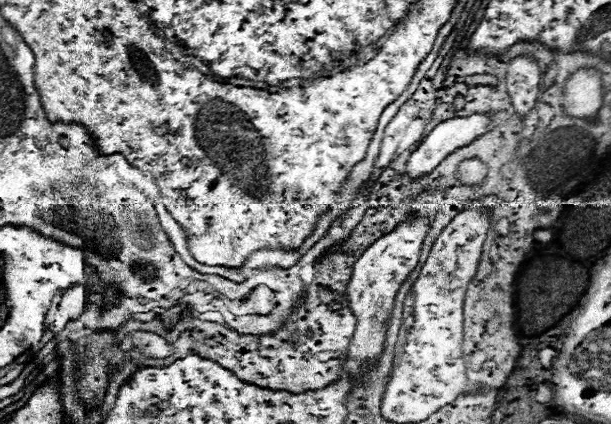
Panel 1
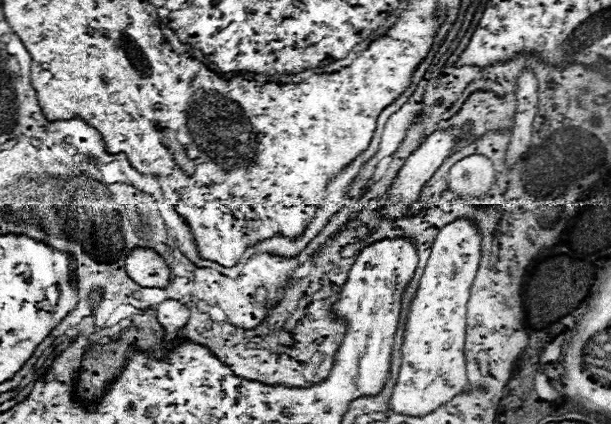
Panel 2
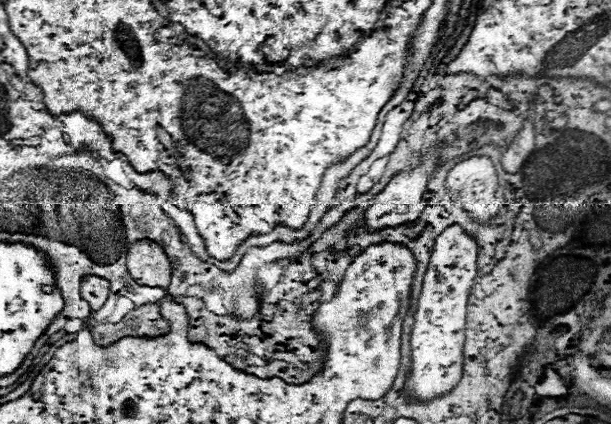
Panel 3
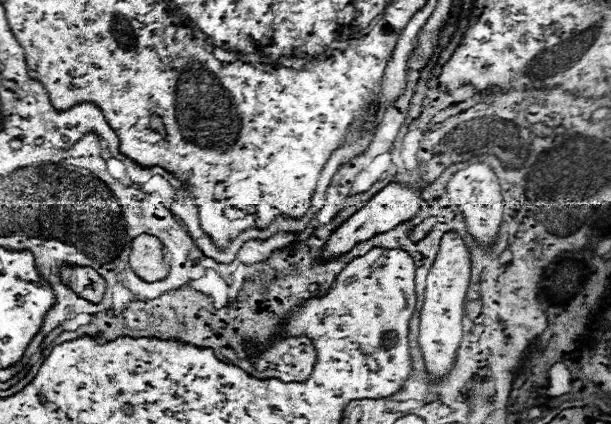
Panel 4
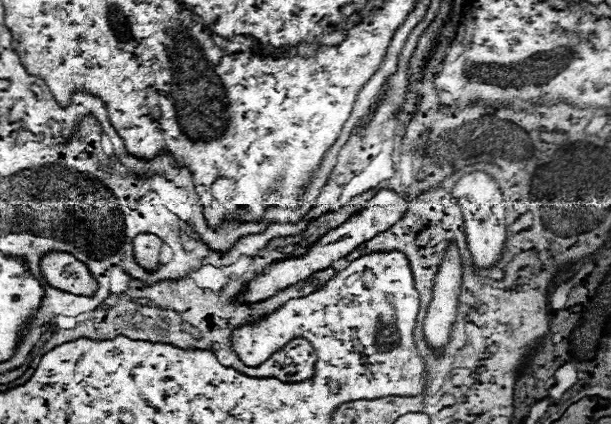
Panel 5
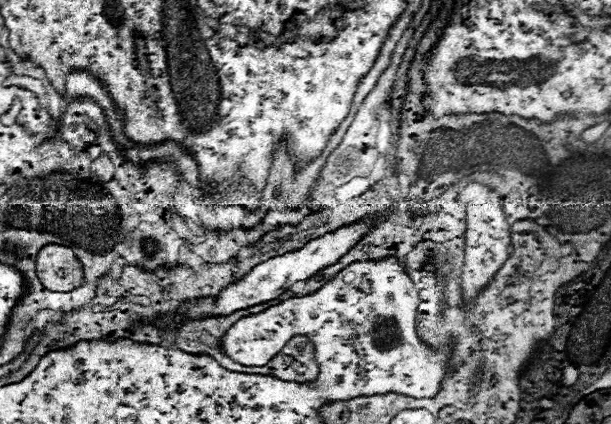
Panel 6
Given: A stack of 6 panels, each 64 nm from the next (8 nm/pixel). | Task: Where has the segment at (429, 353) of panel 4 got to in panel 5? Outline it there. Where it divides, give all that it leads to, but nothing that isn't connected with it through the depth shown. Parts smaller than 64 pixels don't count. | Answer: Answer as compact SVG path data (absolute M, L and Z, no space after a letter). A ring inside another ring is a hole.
M452 244L436 276L432 302L428 306L428 316L424 320L426 340L434 348L442 348L448 342L456 318L460 280L462 280L462 266L460 266L458 250Z

